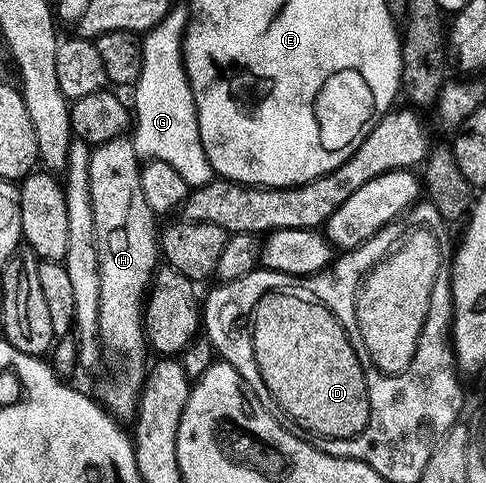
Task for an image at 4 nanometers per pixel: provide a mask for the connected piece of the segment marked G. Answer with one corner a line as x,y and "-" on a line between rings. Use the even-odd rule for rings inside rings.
163,25
147,30
141,41
142,61
139,77
133,84
133,144
135,154
144,162
164,161
185,179
189,187
208,185
213,170
199,138
199,116
195,96
183,67
183,33
177,31
171,41
159,37
165,31

